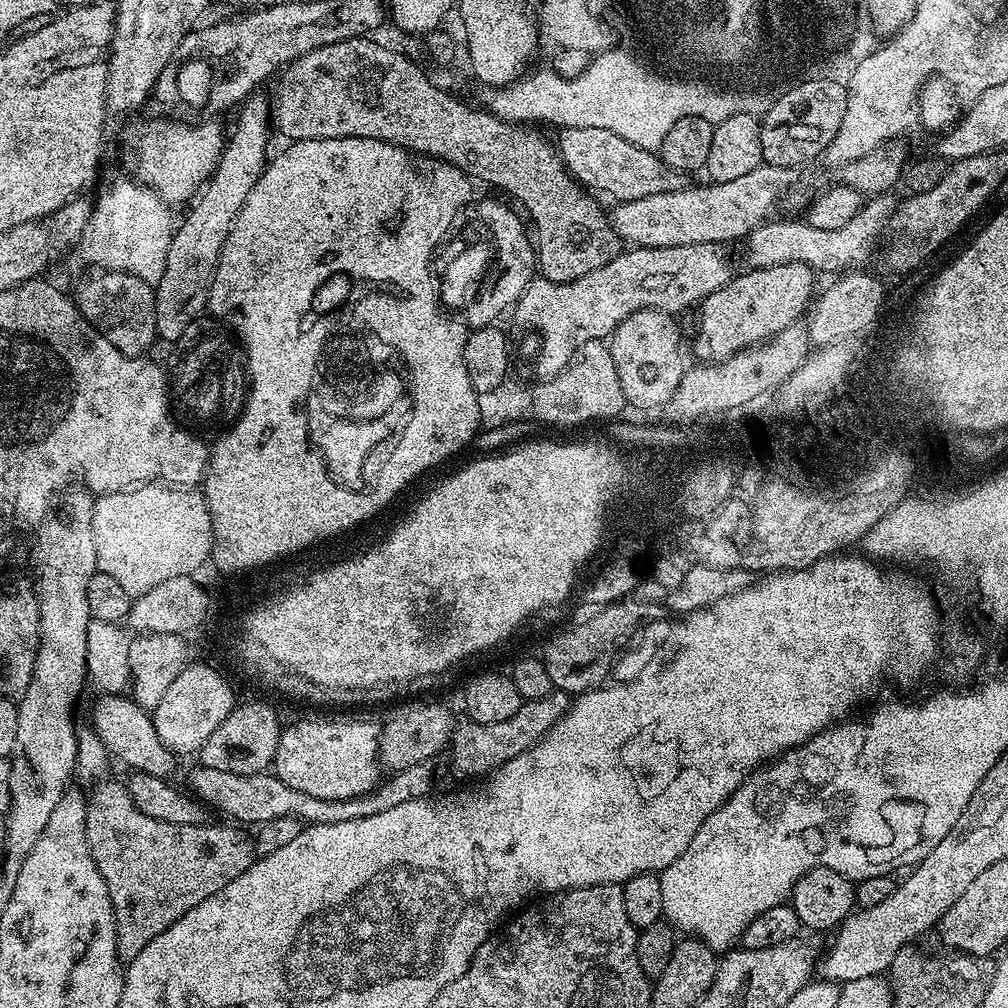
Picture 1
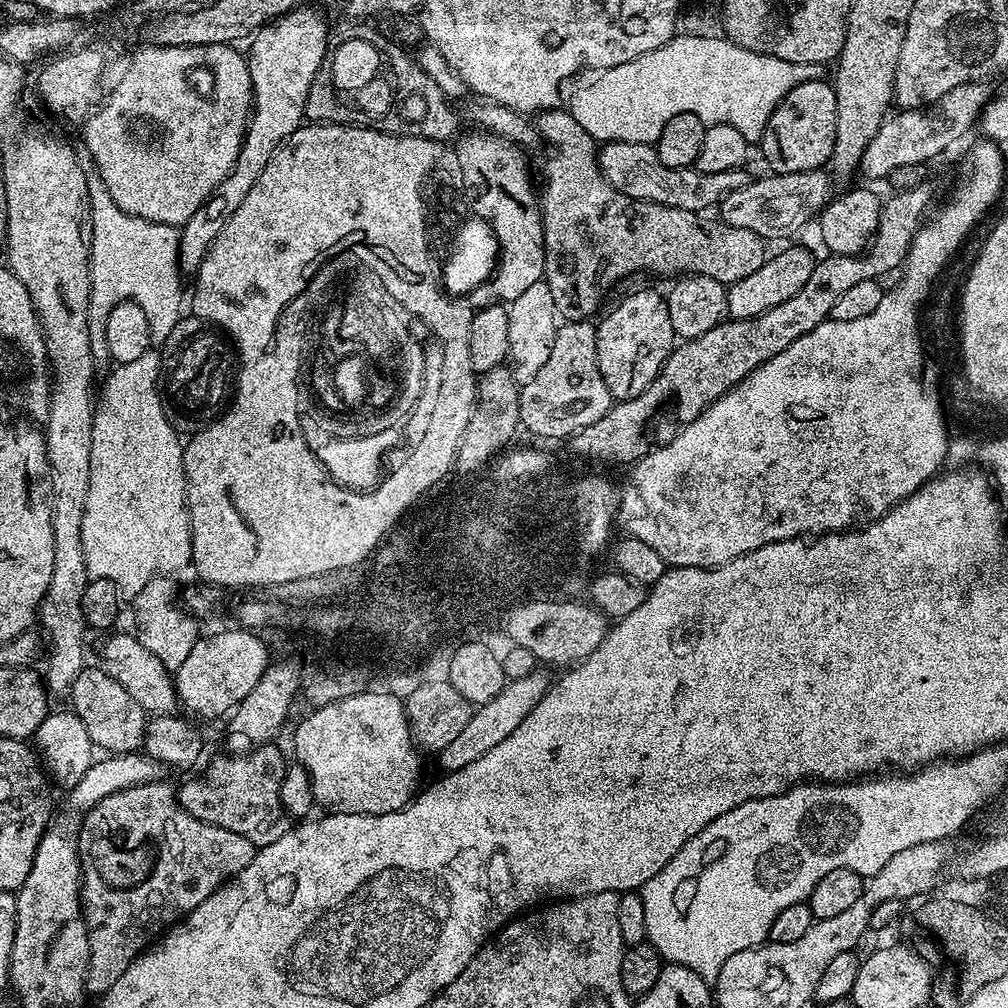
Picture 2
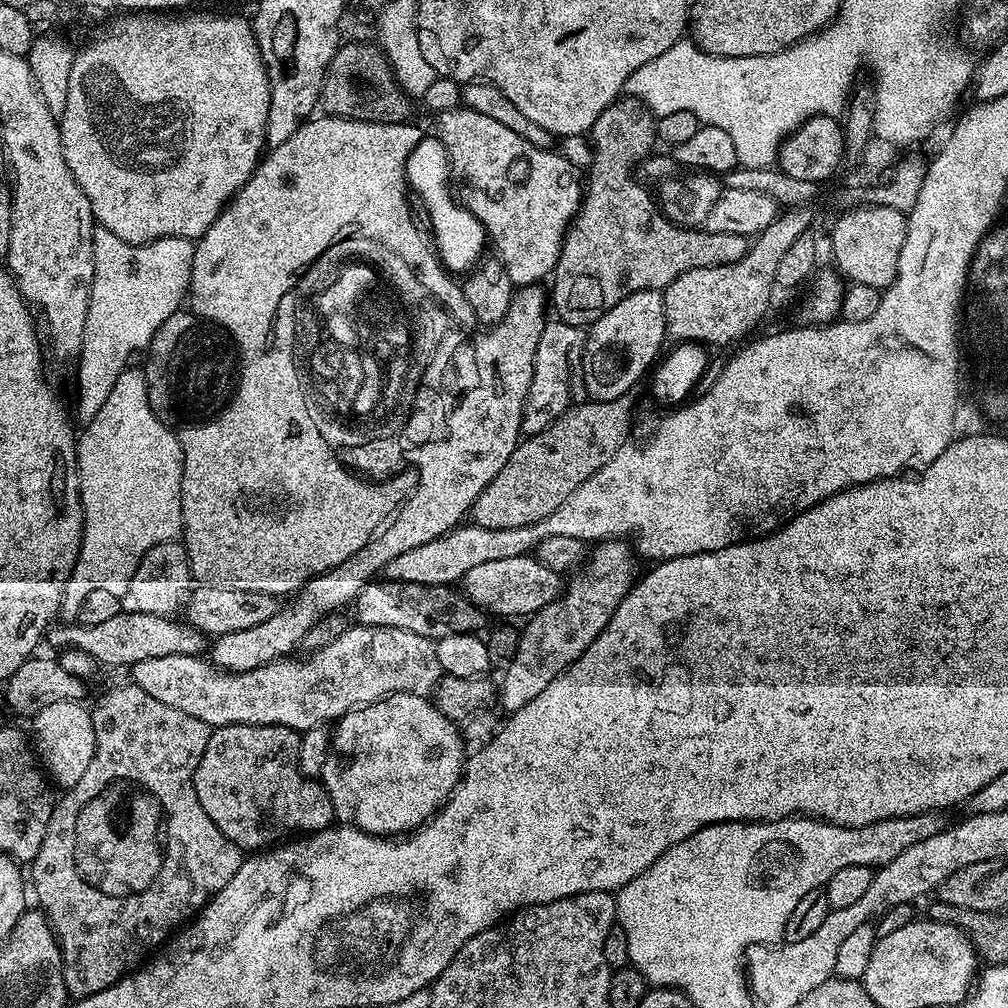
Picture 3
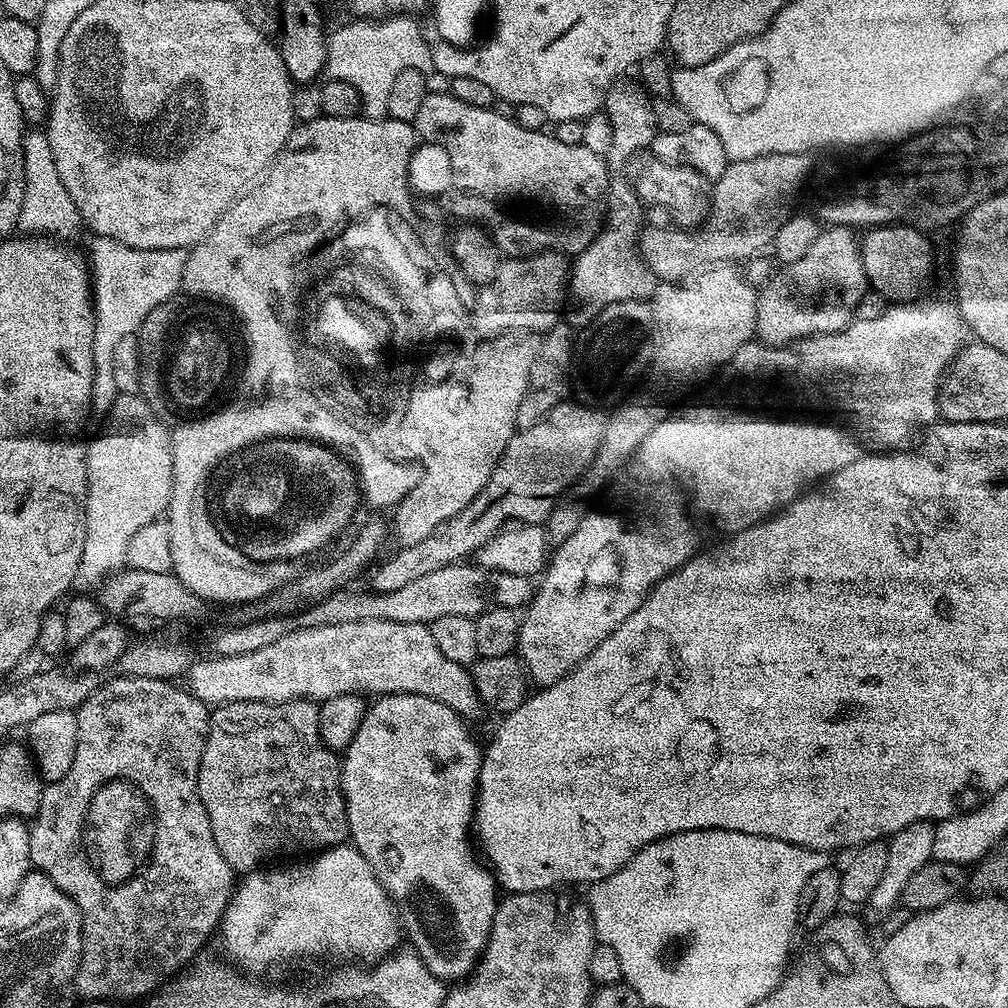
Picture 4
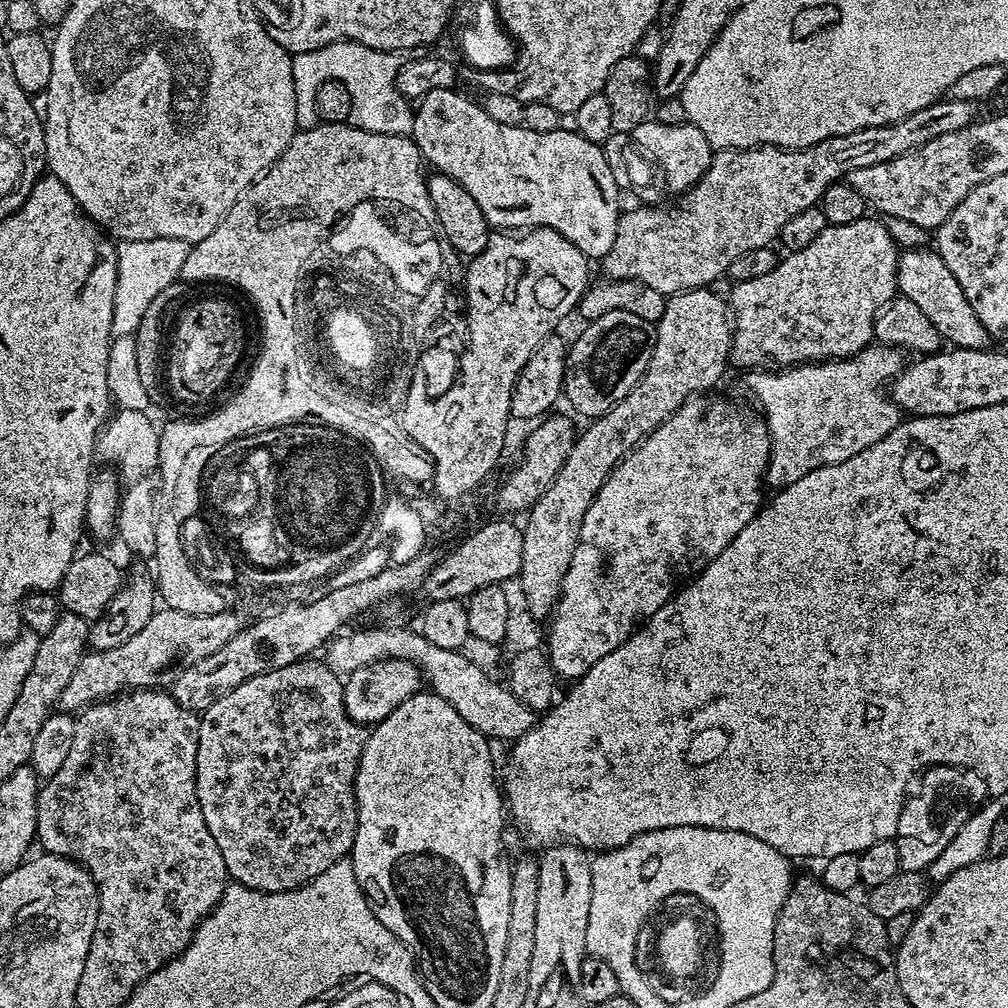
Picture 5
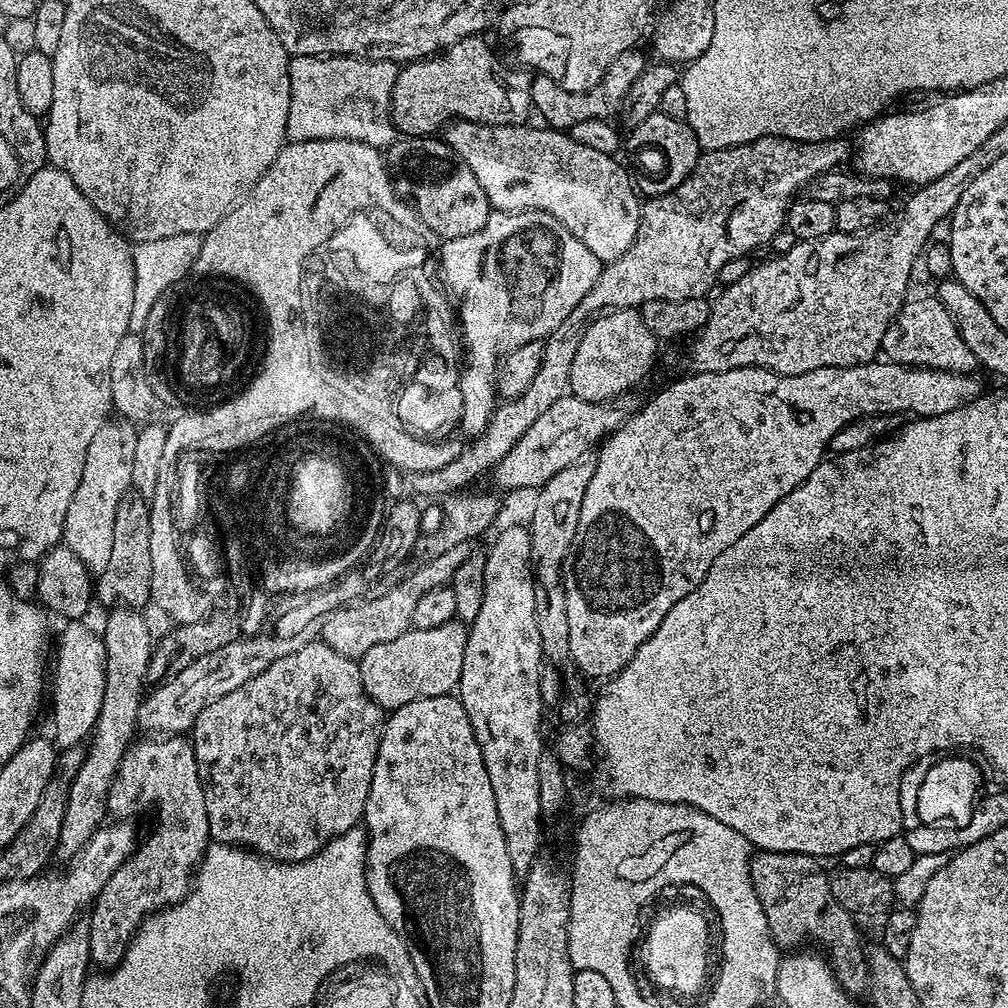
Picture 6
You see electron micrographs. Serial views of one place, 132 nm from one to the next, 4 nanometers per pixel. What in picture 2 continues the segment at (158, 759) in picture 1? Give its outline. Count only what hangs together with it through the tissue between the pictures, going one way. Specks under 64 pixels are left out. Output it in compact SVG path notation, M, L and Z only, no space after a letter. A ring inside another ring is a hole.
M84 667L69 688L68 698L72 702L71 709L81 718L92 744L97 749L102 748L105 753L120 755L139 751L143 747L148 729L148 714L114 678L110 678L103 667Z

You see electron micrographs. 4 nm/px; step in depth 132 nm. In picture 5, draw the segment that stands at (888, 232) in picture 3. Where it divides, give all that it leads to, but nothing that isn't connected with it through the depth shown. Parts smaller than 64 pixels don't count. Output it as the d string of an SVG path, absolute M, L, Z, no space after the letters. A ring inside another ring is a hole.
M916 248L913 252L901 251L896 275L899 295L910 298L910 302L914 302L914 306L918 306L918 310L922 310L930 322L934 322L934 330L938 330L941 341L947 342L951 347L966 350L989 347L993 343L992 335L986 326L982 326L978 314L974 314L974 306L966 302L966 294L962 294L958 278L950 274L950 266L942 262L939 252L928 248Z

